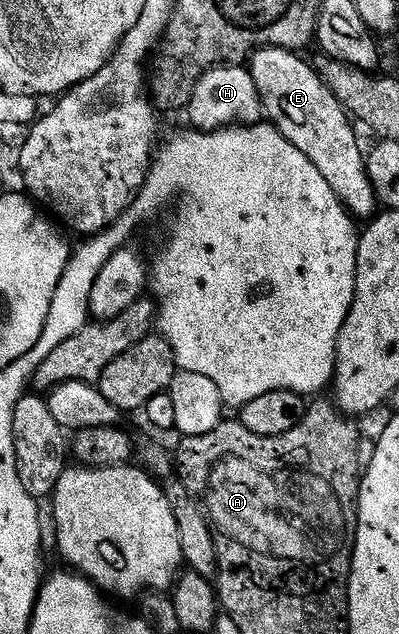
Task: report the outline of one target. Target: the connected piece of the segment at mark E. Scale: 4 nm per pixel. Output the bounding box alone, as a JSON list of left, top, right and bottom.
[247,45,379,218]

